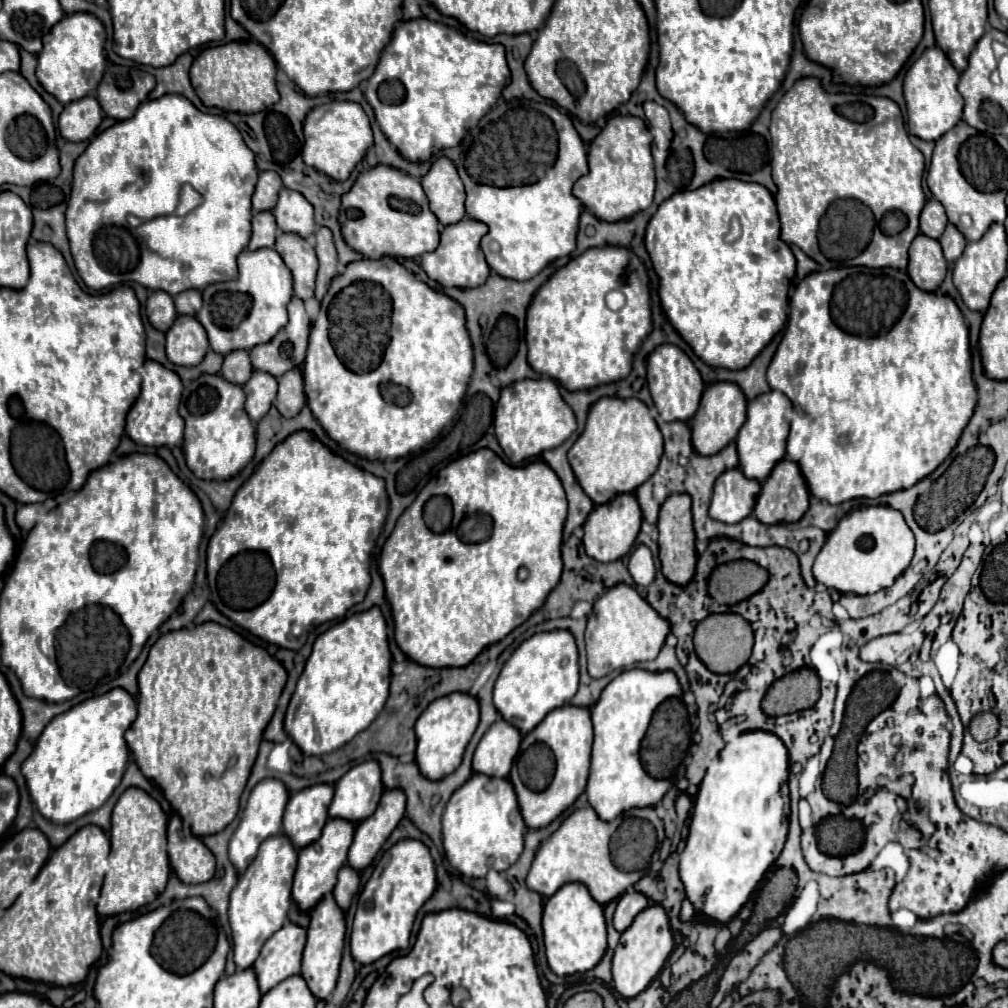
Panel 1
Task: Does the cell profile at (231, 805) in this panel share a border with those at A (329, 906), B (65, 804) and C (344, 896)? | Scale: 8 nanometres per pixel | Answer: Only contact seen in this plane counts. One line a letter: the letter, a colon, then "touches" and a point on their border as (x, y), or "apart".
A: apart
B: touches (128, 728)
C: apart

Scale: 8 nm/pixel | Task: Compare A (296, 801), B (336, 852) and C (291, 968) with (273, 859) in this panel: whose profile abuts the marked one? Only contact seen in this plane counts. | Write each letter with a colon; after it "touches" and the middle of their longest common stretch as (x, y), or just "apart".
A: touches (290, 840)
B: touches (293, 878)
C: touches (265, 941)

